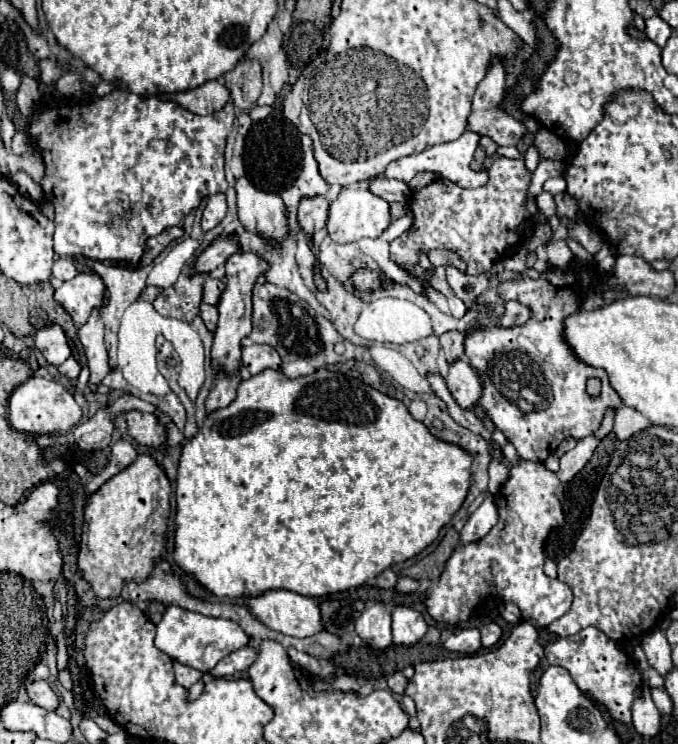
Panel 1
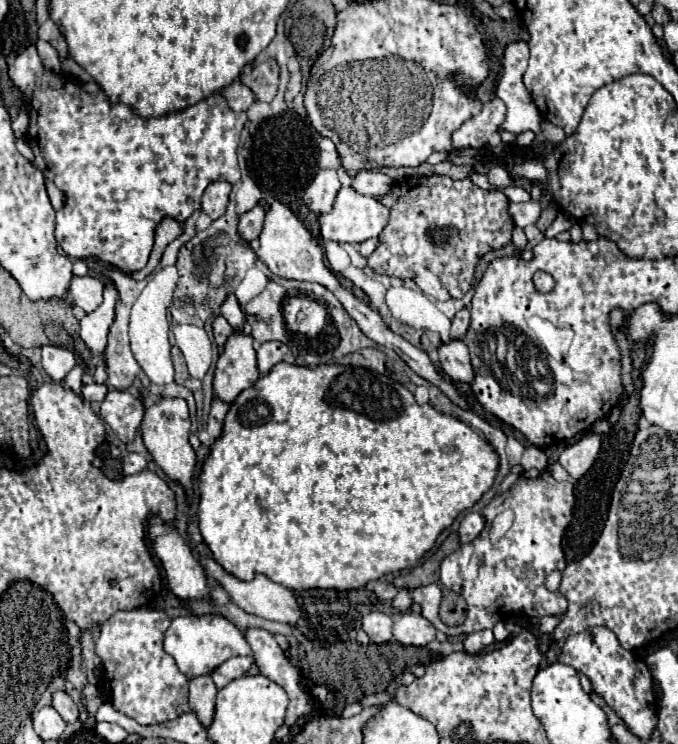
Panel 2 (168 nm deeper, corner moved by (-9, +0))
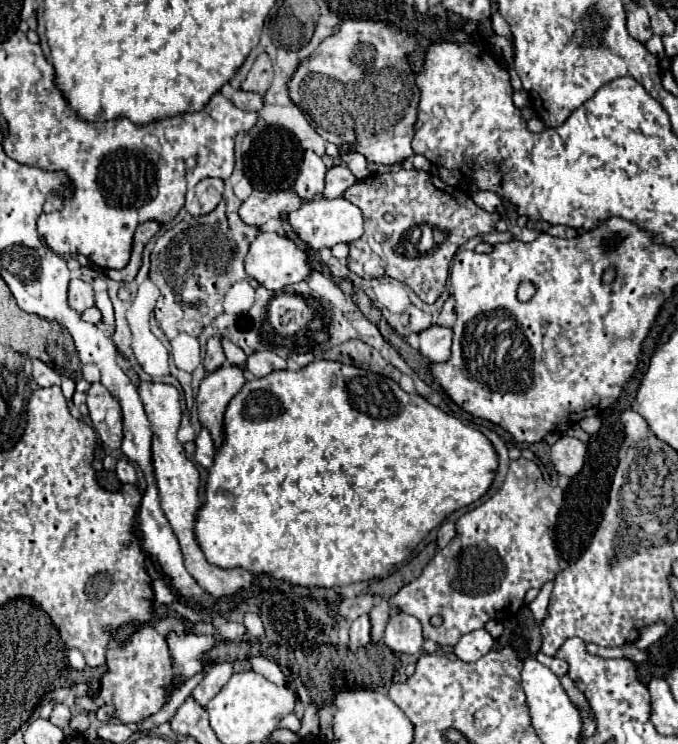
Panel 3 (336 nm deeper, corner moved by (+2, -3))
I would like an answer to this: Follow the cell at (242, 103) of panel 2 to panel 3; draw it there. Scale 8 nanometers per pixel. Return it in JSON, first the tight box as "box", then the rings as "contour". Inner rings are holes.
{"box":[233,91,263,111],"contour":[[[235,91],[233,93],[233,103],[241,107],[243,111],[259,111],[263,107],[263,95],[259,93],[247,93],[247,91]]]}

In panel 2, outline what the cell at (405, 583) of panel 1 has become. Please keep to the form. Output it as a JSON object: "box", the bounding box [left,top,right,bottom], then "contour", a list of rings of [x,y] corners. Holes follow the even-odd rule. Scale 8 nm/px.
{"box":[392,588,412,610],"contour":[[[402,588],[402,590],[398,592],[398,596],[394,598],[392,606],[398,608],[398,610],[406,610],[406,608],[410,608],[410,606],[412,606],[412,590]]]}

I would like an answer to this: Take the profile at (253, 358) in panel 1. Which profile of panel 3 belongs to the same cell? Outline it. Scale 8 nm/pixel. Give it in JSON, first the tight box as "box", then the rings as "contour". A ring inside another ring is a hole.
{"box":[247,351,287,377],"contour":[[[259,351],[249,355],[247,359],[247,369],[255,375],[255,377],[265,377],[275,369],[287,369],[285,359],[281,359],[277,353],[273,351]]]}

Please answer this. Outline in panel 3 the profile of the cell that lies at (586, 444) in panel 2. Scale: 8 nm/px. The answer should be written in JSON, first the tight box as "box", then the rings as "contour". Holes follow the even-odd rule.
{"box":[551,435,587,477],"contour":[[[563,435],[551,447],[551,461],[553,461],[555,469],[559,471],[559,475],[573,477],[575,473],[581,471],[583,461],[585,461],[585,453],[587,453],[587,447],[579,439]]]}

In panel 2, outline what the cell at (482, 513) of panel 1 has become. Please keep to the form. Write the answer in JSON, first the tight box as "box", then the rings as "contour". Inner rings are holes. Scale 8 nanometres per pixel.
{"box":[460,512,486,542],"contour":[[[468,512],[464,516],[464,520],[460,522],[460,542],[472,542],[474,538],[478,538],[478,534],[484,530],[486,526],[486,518],[480,512]]]}

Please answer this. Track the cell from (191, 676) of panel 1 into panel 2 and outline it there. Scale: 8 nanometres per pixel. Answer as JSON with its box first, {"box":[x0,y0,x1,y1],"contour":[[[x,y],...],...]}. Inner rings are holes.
{"box":[190,674,218,724],"contour":[[[208,674],[190,678],[190,708],[196,712],[202,724],[208,724],[208,720],[212,720],[216,692],[218,688]]]}

